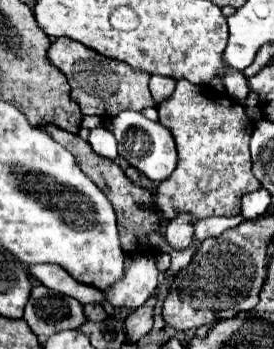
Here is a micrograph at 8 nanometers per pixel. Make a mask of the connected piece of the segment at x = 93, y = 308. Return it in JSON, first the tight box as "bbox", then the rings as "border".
{"bbox":[85,304,107,322],"border":[[[87,304],[85,314],[87,314],[87,320],[93,320],[93,322],[101,322],[107,318],[107,312],[103,310],[101,304]]]}

